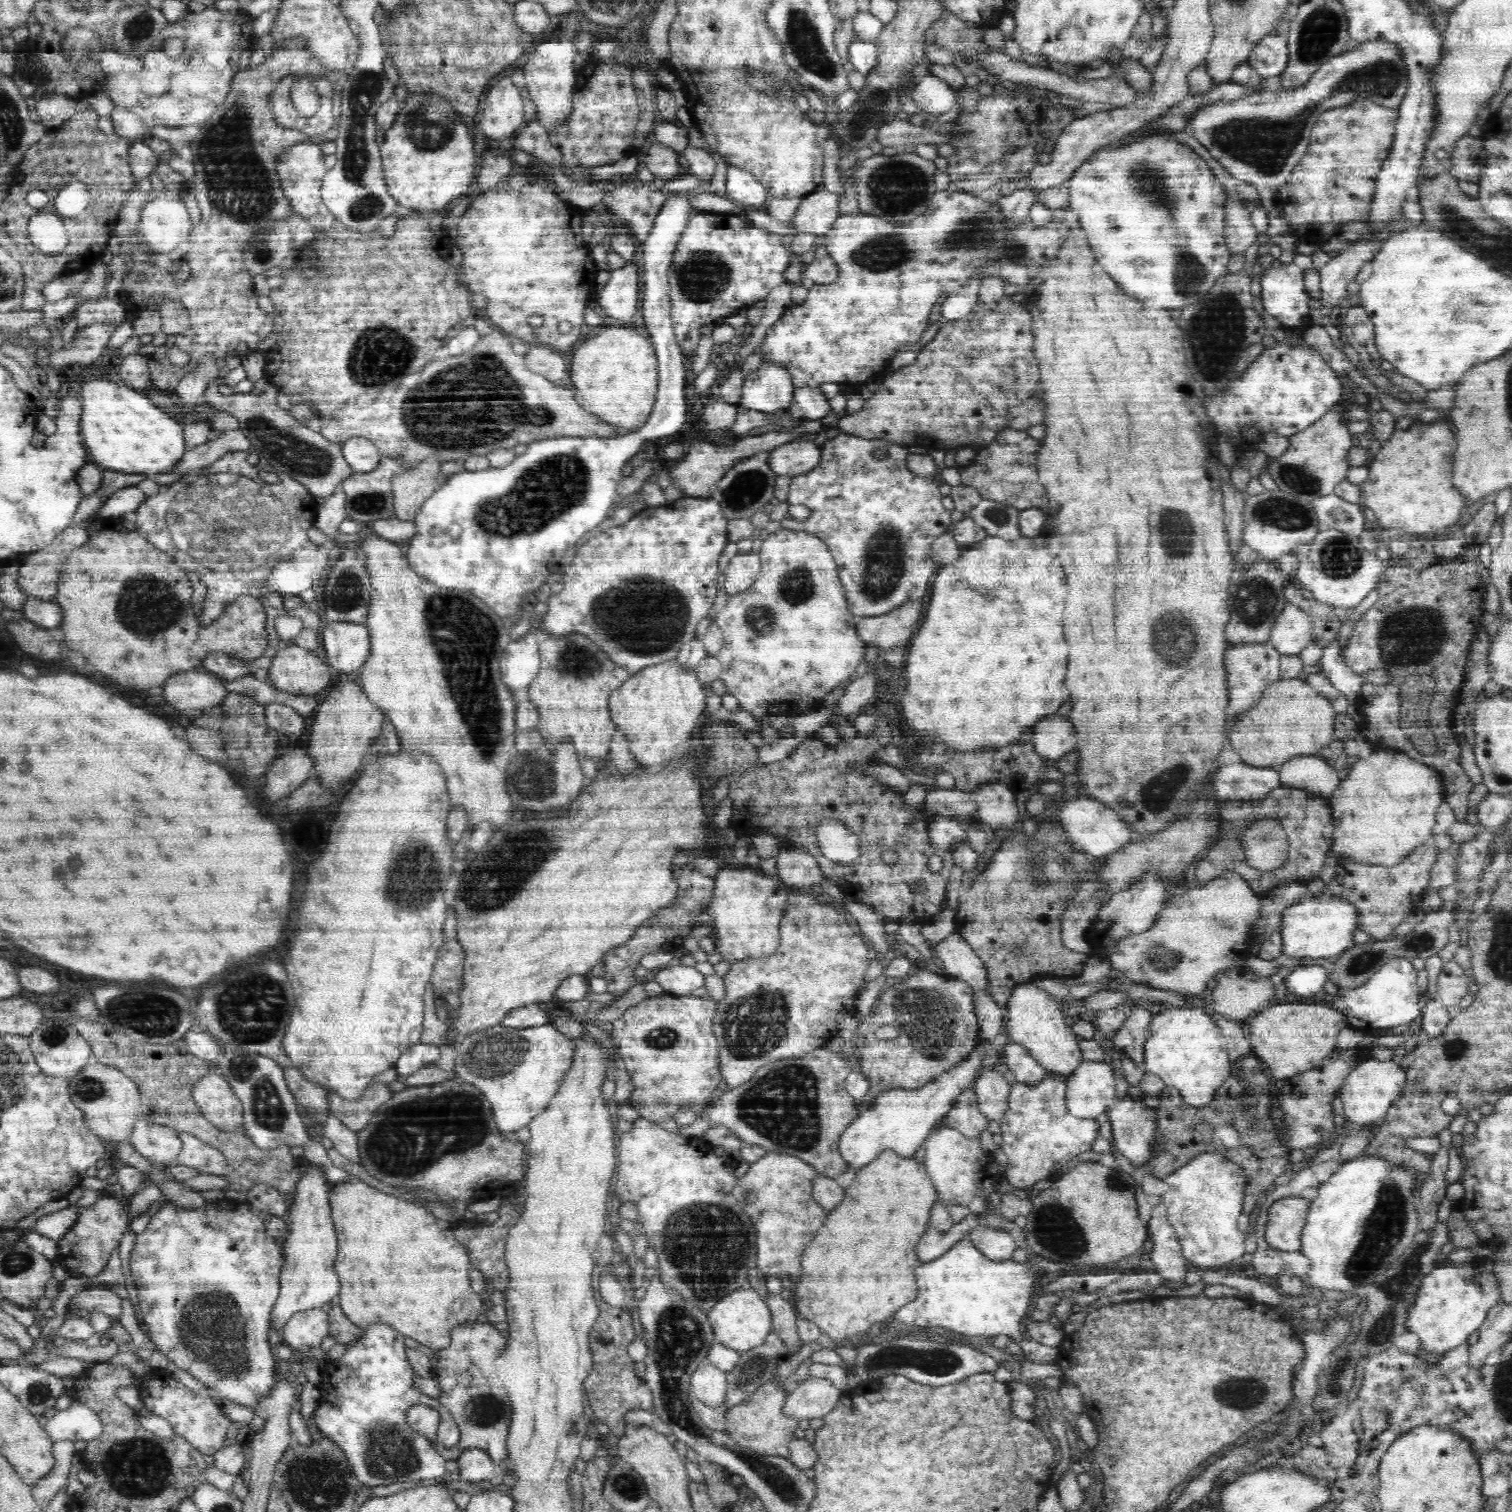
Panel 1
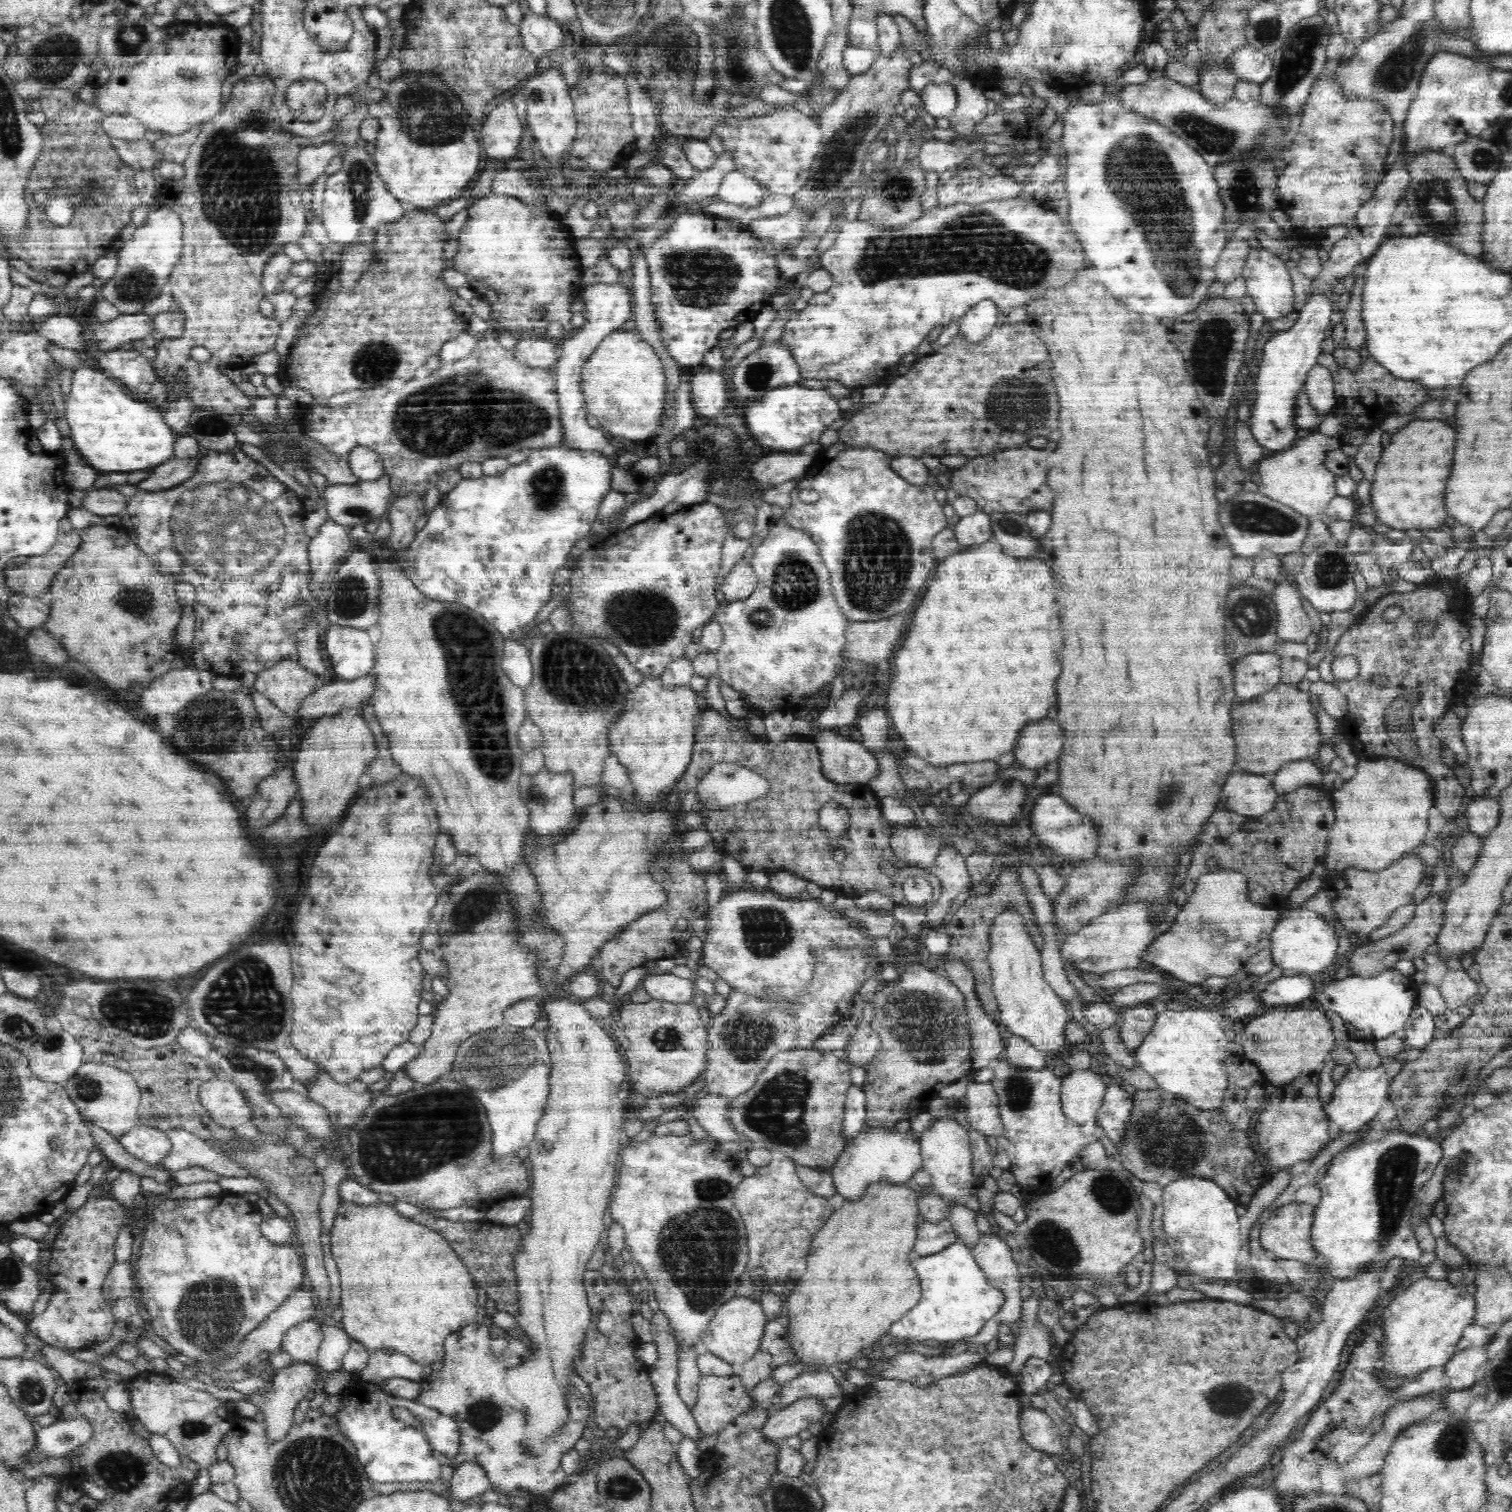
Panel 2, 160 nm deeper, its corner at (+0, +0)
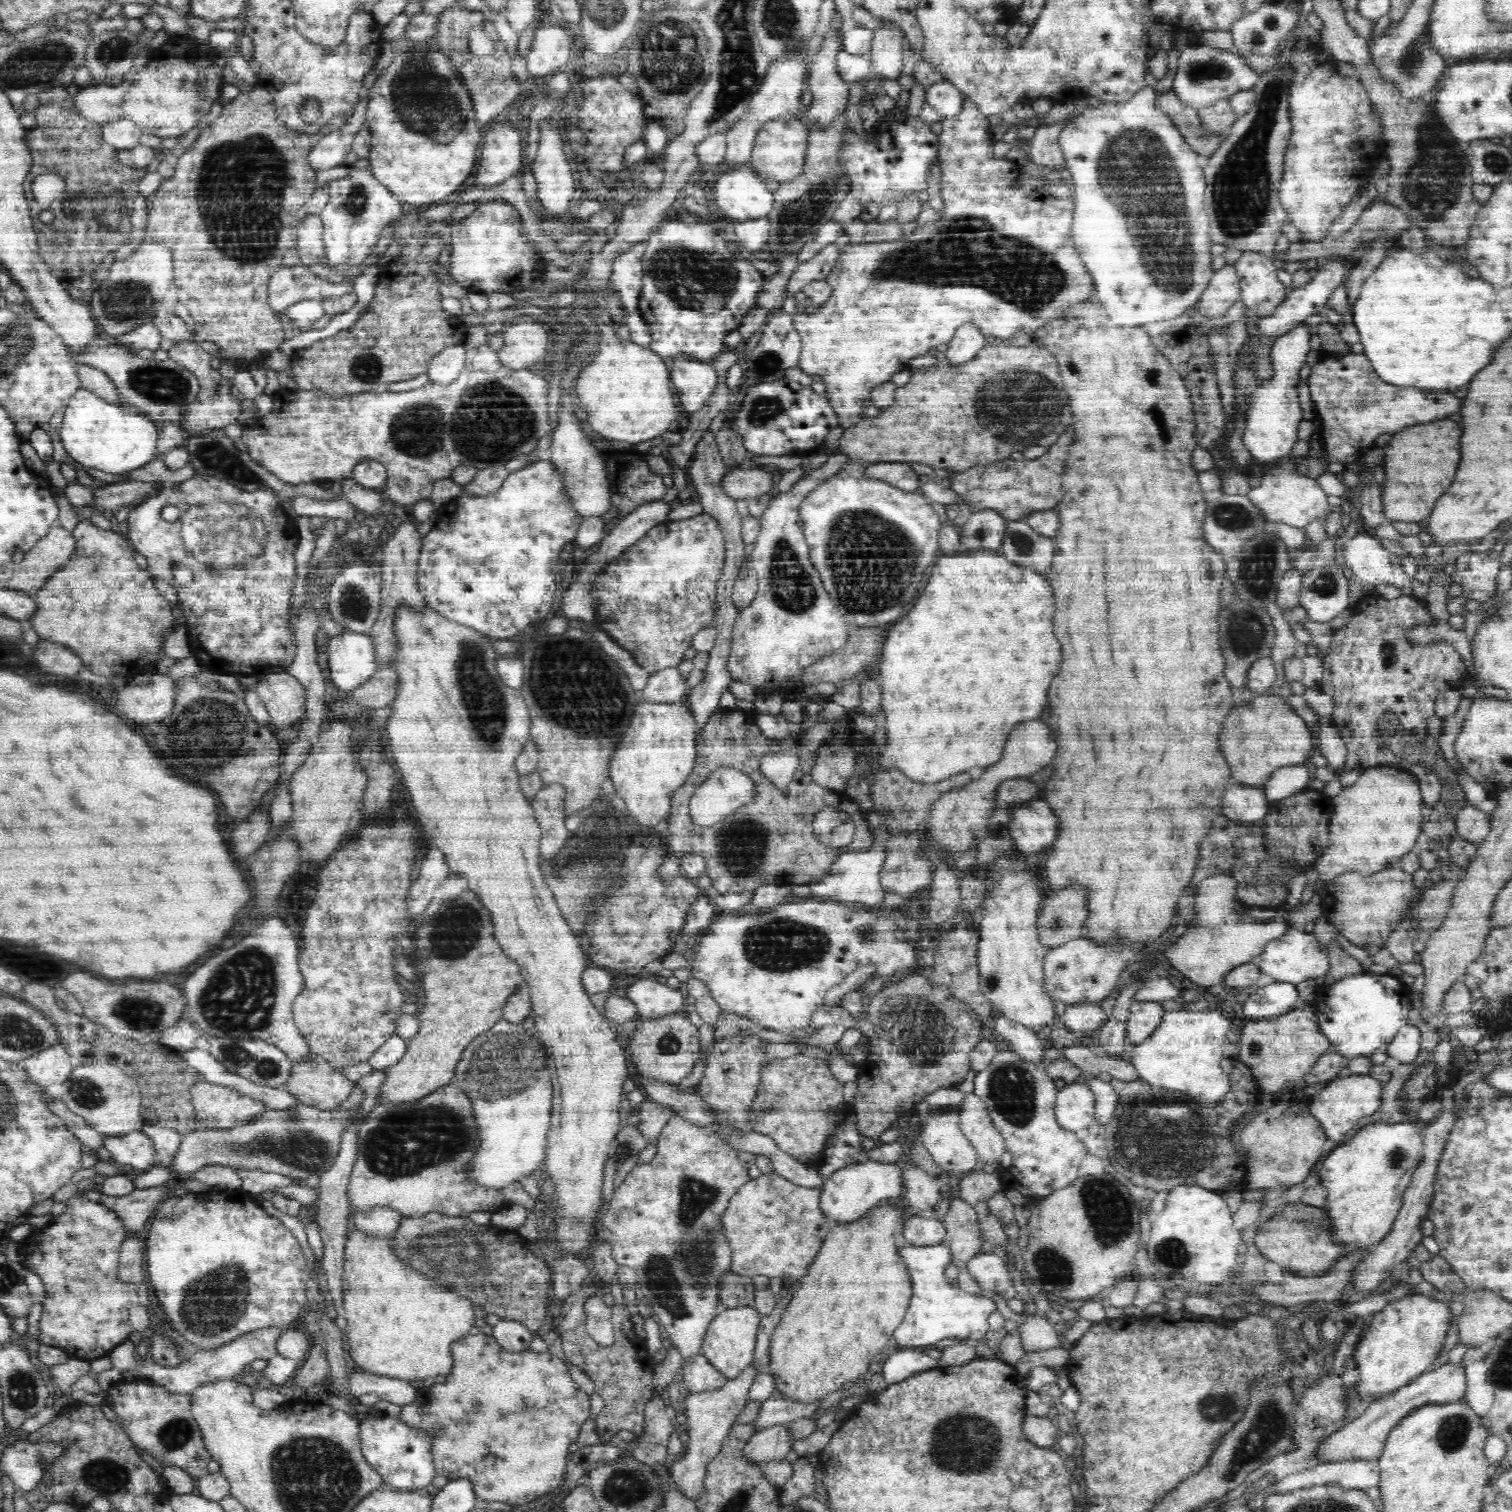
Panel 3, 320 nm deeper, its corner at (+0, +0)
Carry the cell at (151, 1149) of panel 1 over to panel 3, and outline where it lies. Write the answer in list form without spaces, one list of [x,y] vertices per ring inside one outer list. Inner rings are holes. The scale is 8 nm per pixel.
[[[140,1130],[120,1136],[106,1136],[103,1146],[110,1152],[113,1160],[120,1164],[128,1164],[136,1172],[148,1171],[157,1164],[153,1140]]]

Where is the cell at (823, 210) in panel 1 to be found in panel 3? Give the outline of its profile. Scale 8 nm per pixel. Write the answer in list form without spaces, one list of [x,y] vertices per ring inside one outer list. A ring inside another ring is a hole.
[[[767,217],[748,221],[729,220],[729,222],[734,228],[734,236],[737,240],[736,246],[741,253],[752,254],[768,247],[770,223],[768,223]]]

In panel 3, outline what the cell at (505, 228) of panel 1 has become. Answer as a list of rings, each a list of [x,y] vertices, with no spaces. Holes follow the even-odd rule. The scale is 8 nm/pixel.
[[[490,200],[482,202],[482,206],[477,206],[468,218],[450,225],[452,240],[447,248],[445,259],[452,279],[466,291],[476,290],[476,293],[497,292],[512,295],[516,290],[524,290],[532,286],[534,280],[538,280],[538,272],[542,270],[542,260],[538,260],[528,250],[524,236],[520,234],[524,224],[520,224],[521,218],[516,212],[516,208],[506,201]]]

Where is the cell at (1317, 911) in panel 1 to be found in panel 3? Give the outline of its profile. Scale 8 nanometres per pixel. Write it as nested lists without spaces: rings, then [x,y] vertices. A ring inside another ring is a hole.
[[[1288,926],[1286,932],[1266,944],[1264,952],[1256,959],[1256,964],[1262,974],[1270,976],[1275,982],[1298,985],[1309,978],[1325,976],[1329,969],[1329,955],[1318,950],[1318,943],[1313,932],[1308,934],[1295,926]]]

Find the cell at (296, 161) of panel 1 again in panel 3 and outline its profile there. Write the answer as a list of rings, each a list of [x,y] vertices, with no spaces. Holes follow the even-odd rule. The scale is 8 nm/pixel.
[[[363,96],[351,117],[342,125],[327,135],[320,134],[314,148],[308,152],[308,163],[314,170],[326,170],[334,166],[344,165],[346,154],[351,151],[354,136],[362,124],[365,124],[367,101]]]

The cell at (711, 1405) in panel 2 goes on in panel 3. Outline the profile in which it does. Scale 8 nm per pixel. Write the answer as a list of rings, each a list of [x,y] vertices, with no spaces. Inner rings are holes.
[[[752,1362],[742,1370],[738,1378],[727,1379],[716,1390],[689,1393],[685,1398],[682,1406],[687,1418],[689,1441],[684,1445],[682,1457],[670,1465],[670,1474],[673,1476],[674,1484],[677,1484],[680,1491],[685,1493],[690,1500],[696,1501],[702,1496],[706,1464],[719,1454],[724,1437],[749,1400],[749,1390],[757,1375],[756,1365]]]

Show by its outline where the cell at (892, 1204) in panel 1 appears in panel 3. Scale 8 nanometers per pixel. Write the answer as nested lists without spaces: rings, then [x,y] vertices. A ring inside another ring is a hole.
[[[877,1206],[869,1211],[872,1216],[872,1222],[860,1220],[860,1222],[851,1221],[850,1224],[838,1224],[831,1228],[829,1236],[823,1241],[820,1254],[815,1256],[814,1262],[809,1266],[808,1272],[800,1278],[797,1283],[796,1292],[791,1297],[789,1304],[784,1312],[782,1320],[775,1326],[772,1338],[769,1344],[769,1363],[765,1371],[773,1374],[773,1381],[775,1382],[775,1390],[777,1390],[783,1398],[789,1400],[797,1400],[805,1404],[812,1403],[814,1400],[820,1400],[836,1390],[842,1390],[845,1384],[855,1381],[861,1381],[862,1376],[868,1373],[870,1362],[881,1356],[884,1346],[888,1344],[888,1340],[892,1338],[894,1330],[904,1320],[904,1316],[910,1306],[910,1299],[913,1295],[912,1280],[910,1280],[910,1273],[906,1268],[905,1262],[901,1259],[900,1250],[897,1244],[897,1236],[900,1236],[905,1231],[904,1220],[900,1216],[898,1210],[894,1210],[892,1206]]]

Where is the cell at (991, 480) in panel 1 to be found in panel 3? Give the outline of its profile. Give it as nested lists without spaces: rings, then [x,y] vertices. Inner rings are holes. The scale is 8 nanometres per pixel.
[[[1064,436],[1050,448],[1048,454],[1028,460],[1021,455],[1013,455],[994,464],[976,464],[966,472],[950,472],[943,476],[951,480],[951,490],[964,502],[976,504],[975,510],[992,509],[1009,520],[1021,520],[1038,510],[1048,510],[1058,504],[1058,492],[1062,492],[1062,468],[1066,466],[1066,448],[1070,440]]]

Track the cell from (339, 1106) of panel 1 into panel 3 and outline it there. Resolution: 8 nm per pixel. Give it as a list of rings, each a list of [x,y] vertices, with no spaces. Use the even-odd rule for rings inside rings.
[[[310,1054],[309,1058],[295,1063],[293,1074],[290,1075],[284,1088],[293,1094],[300,1103],[323,1111],[333,1111],[339,1109],[338,1105],[350,1096],[355,1085],[355,1082],[348,1080],[340,1071],[334,1070],[330,1063],[326,1062],[326,1059],[320,1055]]]

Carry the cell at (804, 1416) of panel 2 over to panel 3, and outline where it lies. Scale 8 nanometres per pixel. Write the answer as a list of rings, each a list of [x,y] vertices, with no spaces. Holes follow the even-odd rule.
[[[786,1424],[770,1426],[754,1434],[745,1444],[745,1459],[761,1465],[770,1460],[784,1459],[789,1453],[790,1435]]]

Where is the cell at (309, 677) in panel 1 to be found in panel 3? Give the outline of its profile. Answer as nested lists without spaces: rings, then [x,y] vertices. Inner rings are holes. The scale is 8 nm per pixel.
[[[287,671],[260,676],[255,690],[270,715],[270,723],[277,735],[289,729],[305,714],[306,690]]]

